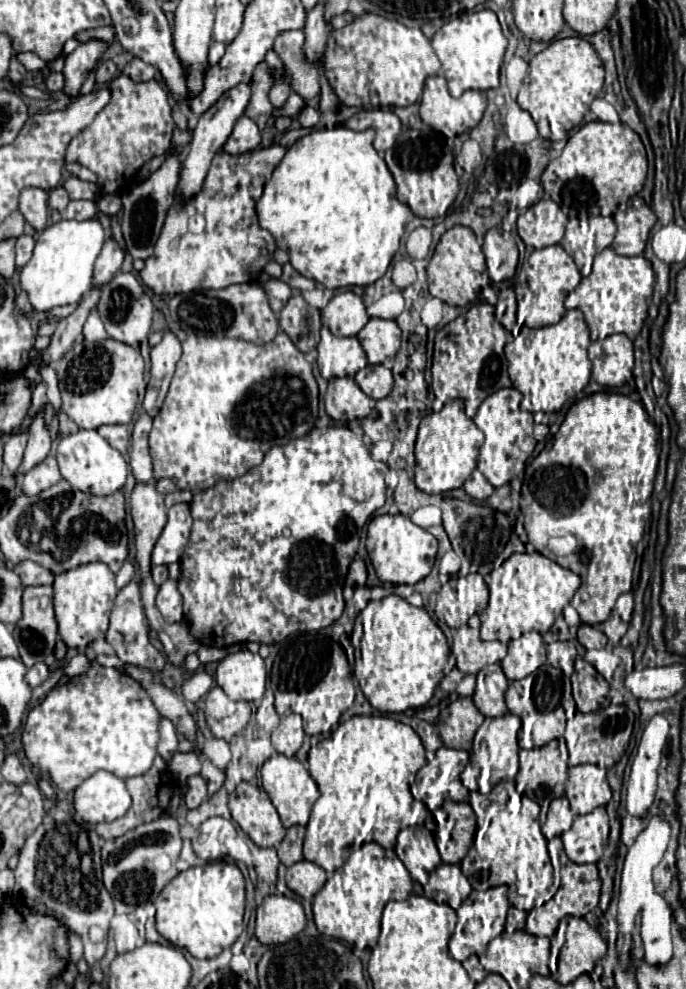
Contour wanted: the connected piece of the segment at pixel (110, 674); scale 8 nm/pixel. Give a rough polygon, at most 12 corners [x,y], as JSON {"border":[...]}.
{"border":[[98,662],[28,712],[26,758],[58,790],[148,772],[158,710]]}

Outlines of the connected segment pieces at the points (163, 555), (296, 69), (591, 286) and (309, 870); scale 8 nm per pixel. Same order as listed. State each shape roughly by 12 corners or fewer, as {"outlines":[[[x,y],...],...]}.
{"outlines":[[[174,504],[152,564],[180,560],[192,528],[188,504]],[[280,32],[272,50],[292,92],[318,96],[318,68],[306,62],[304,32]],[[596,256],[568,294],[592,340],[634,340],[656,278],[644,256]],[[296,862],[286,872],[288,888],[306,900],[328,880],[318,864]]]}

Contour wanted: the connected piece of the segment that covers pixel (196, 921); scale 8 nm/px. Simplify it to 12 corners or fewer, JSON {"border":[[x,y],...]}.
{"border":[[192,866],[156,898],[156,928],[196,958],[242,934],[244,876]]}

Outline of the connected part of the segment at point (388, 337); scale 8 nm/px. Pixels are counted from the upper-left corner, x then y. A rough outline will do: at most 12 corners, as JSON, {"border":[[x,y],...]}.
{"border":[[370,318],[358,340],[370,364],[394,358],[400,328],[394,320]]}

